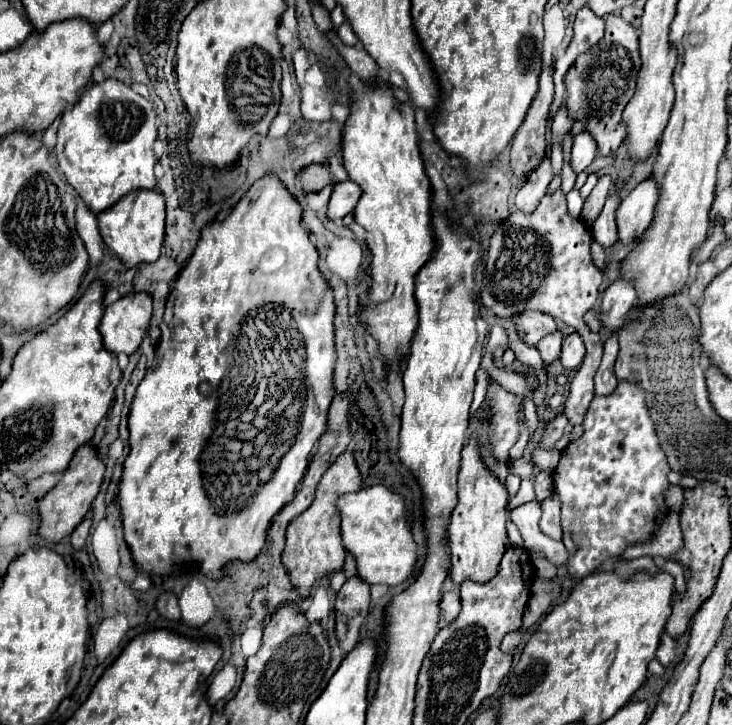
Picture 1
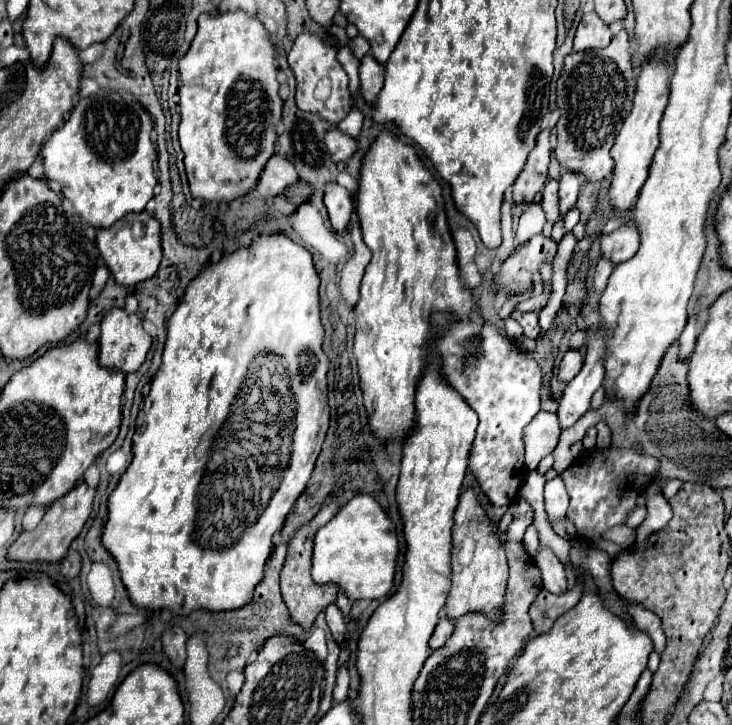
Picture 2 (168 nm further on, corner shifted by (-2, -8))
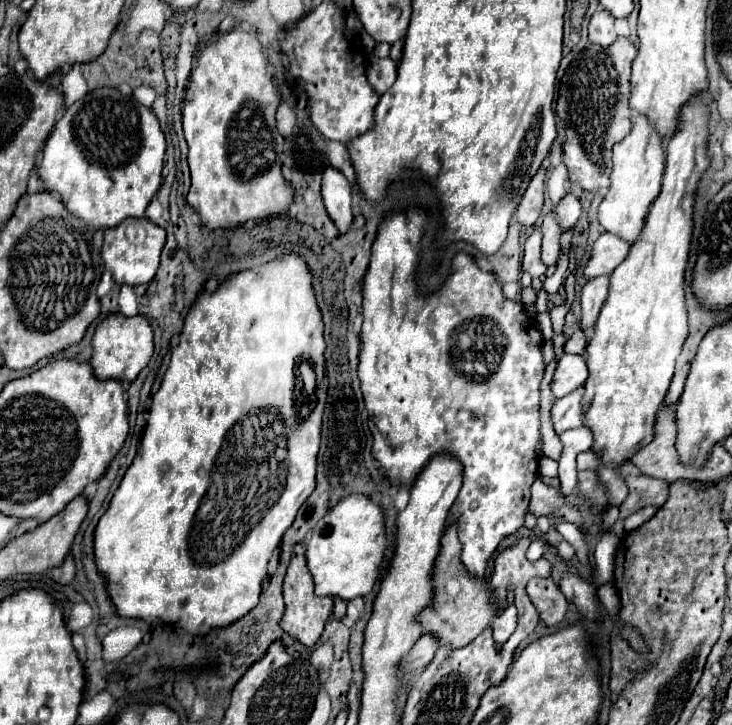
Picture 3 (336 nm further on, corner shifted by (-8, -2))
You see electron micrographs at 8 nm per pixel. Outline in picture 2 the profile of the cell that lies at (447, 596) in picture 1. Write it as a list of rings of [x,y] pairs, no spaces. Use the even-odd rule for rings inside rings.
[[[441,616],[439,624],[437,624],[437,628],[435,628],[435,632],[431,634],[431,640],[429,640],[429,652],[435,652],[437,648],[441,648],[449,640],[449,636],[453,634],[453,626],[455,624],[449,622],[449,618]]]

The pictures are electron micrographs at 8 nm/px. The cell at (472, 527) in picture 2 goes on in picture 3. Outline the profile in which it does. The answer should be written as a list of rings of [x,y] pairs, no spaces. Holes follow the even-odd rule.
[[[451,522],[441,538],[441,552],[435,562],[435,602],[431,608],[419,614],[419,622],[425,632],[433,632],[441,638],[443,644],[451,648],[463,648],[467,642],[475,640],[487,626],[493,628],[493,638],[497,644],[503,644],[517,626],[515,606],[499,606],[495,594],[491,594],[487,578],[475,578],[467,574],[467,568],[461,562],[461,542],[457,536],[457,524]]]

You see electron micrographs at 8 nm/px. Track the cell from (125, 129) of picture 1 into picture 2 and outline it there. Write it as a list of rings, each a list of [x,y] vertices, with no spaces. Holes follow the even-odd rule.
[[[119,94],[81,98],[71,110],[63,128],[55,130],[51,138],[43,144],[43,170],[45,178],[59,182],[63,198],[67,198],[75,212],[93,228],[109,228],[131,212],[143,212],[145,204],[153,198],[153,188],[157,184],[153,176],[153,162],[157,160],[157,150],[151,142],[153,120],[141,108],[139,102],[125,104]]]

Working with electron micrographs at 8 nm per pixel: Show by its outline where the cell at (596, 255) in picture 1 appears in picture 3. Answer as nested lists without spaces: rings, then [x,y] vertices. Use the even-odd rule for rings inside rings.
[[[705,90],[693,94],[679,110],[679,124],[667,144],[661,192],[655,202],[651,202],[641,238],[611,274],[609,296],[585,350],[589,366],[583,394],[585,426],[591,428],[595,438],[593,450],[603,460],[597,474],[607,486],[611,506],[623,504],[629,494],[627,484],[615,468],[629,460],[635,450],[651,442],[655,414],[669,390],[677,356],[687,338],[685,268],[693,238],[697,186],[711,166],[707,156],[711,102],[713,94]]]

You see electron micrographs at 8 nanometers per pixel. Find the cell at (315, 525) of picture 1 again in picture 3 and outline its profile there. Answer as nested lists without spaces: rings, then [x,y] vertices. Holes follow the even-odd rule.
[[[295,544],[293,558],[289,562],[287,576],[285,576],[285,582],[283,582],[283,598],[285,598],[285,614],[281,618],[281,628],[285,632],[289,632],[291,636],[295,636],[305,646],[313,646],[319,640],[327,618],[331,616],[333,598],[331,596],[313,594],[313,578],[311,578],[309,570],[307,570],[305,546],[303,544]]]

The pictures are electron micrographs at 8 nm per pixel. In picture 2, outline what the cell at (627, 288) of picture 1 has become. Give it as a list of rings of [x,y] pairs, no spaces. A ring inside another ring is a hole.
[[[601,330],[589,338],[585,364],[581,372],[565,386],[561,394],[559,410],[557,410],[561,428],[573,426],[591,408],[591,396],[595,394],[595,390],[601,388],[603,374],[605,374],[603,372],[603,354],[605,354],[603,338],[605,336]]]

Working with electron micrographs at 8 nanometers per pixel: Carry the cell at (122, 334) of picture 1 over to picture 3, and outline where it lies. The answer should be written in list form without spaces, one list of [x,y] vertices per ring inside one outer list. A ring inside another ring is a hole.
[[[111,312],[97,326],[93,336],[93,356],[91,366],[97,378],[119,378],[119,380],[135,380],[137,374],[147,366],[153,356],[153,328],[145,316],[127,318],[119,312]]]

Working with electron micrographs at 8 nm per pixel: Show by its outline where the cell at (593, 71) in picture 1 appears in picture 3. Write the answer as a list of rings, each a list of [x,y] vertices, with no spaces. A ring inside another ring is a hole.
[[[623,36],[607,48],[589,44],[577,54],[561,78],[555,110],[567,128],[563,162],[569,170],[569,180],[587,192],[605,192],[609,188],[613,166],[611,148],[631,130],[633,112],[629,108],[629,74],[635,54],[635,44]]]

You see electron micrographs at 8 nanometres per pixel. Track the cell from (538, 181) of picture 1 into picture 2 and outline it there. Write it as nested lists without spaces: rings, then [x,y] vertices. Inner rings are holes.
[[[537,202],[529,204],[517,226],[517,244],[527,244],[535,234],[541,234],[543,224],[545,224],[545,214],[541,206]]]

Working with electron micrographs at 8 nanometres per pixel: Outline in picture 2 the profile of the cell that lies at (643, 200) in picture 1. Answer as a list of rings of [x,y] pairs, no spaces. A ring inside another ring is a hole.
[[[623,226],[615,232],[601,234],[601,258],[607,258],[613,264],[629,260],[639,248],[639,236],[633,226]]]

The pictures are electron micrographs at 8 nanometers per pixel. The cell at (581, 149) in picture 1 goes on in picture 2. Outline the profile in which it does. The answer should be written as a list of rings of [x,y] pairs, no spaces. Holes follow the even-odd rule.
[[[571,172],[561,174],[561,180],[559,180],[559,212],[563,216],[575,206],[581,184],[583,184],[581,176],[573,176]]]

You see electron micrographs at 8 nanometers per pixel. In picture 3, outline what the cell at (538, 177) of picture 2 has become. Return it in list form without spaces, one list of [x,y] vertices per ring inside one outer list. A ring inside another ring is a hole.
[[[541,166],[537,170],[537,174],[531,178],[529,188],[525,190],[519,206],[517,206],[517,220],[523,226],[533,226],[537,222],[537,218],[541,216],[541,208],[543,208],[543,198],[545,198],[545,166]]]

